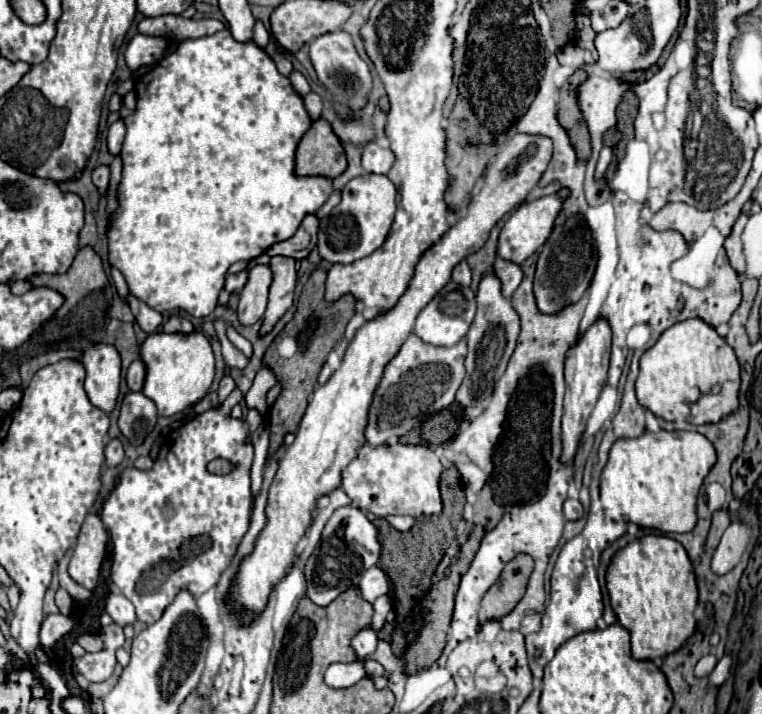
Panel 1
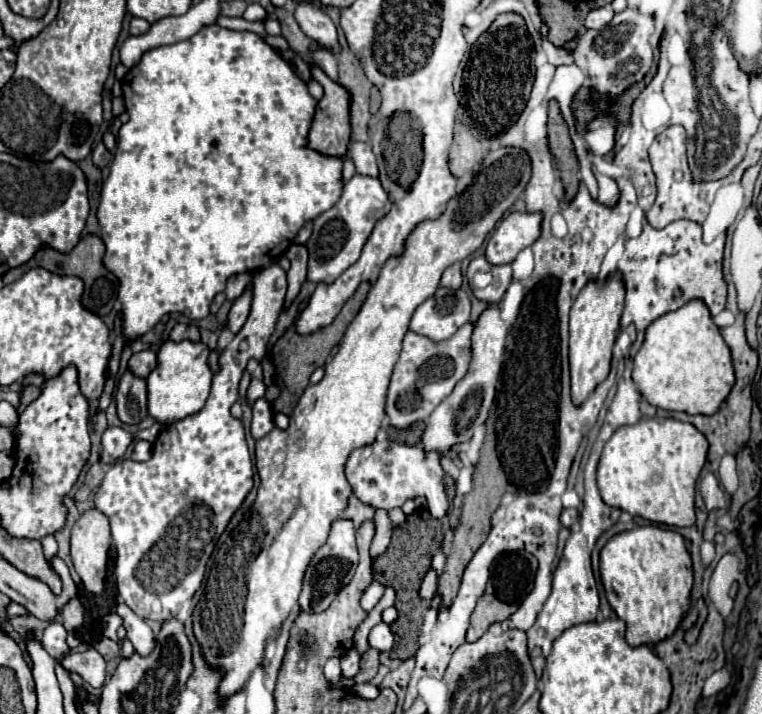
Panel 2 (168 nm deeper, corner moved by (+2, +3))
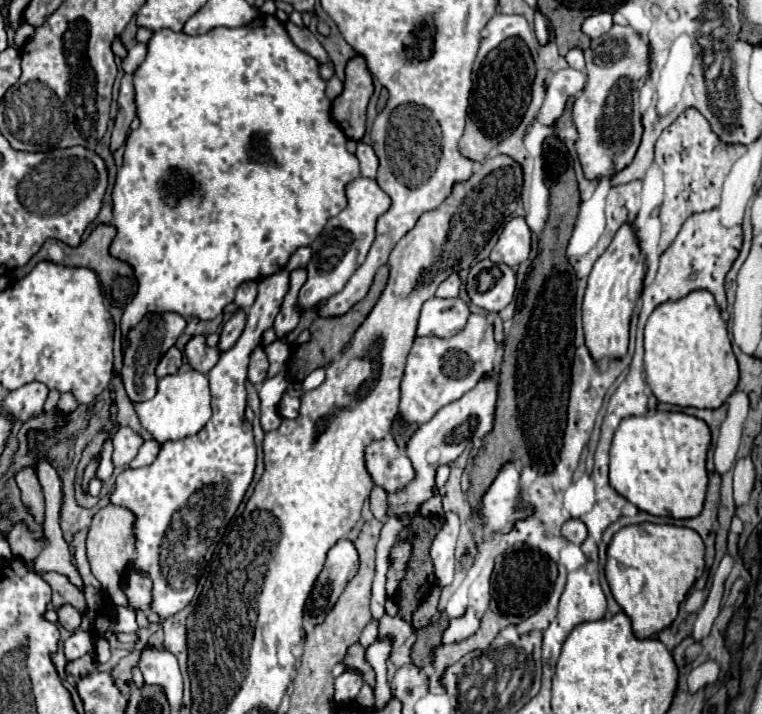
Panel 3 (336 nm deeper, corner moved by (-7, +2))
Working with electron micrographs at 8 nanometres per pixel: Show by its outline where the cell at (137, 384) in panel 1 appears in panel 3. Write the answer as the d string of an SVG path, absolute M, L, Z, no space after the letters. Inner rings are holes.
M174 346L174 348L170 348L170 350L164 354L164 358L160 360L160 364L158 364L158 368L156 368L156 376L162 378L162 376L168 376L168 374L176 374L176 372L182 368L182 364L184 364L184 356L182 356L182 352Z

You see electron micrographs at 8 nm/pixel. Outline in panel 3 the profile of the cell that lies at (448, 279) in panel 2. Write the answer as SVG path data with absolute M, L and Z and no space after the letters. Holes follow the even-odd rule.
M450 274L436 290L436 298L456 298L460 290L460 278L458 274Z

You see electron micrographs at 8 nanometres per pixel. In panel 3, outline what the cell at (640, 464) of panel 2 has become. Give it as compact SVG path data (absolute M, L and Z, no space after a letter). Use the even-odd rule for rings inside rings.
M684 412L630 416L620 422L610 448L610 484L638 510L654 516L694 518L702 512L706 494L706 452L710 428Z

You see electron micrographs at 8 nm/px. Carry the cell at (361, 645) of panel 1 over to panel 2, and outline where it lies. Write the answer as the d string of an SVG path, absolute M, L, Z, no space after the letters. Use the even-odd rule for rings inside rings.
M355 647L351 651L347 651L345 659L341 659L343 675L345 677L355 677L355 673L359 671L359 661L361 661L361 655L359 655L359 651Z

